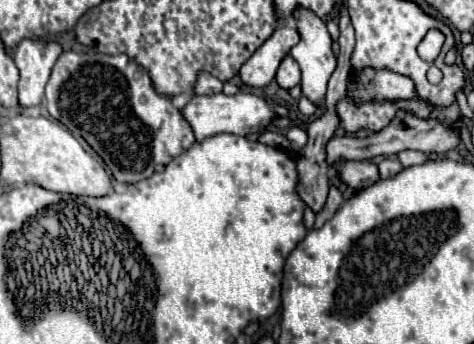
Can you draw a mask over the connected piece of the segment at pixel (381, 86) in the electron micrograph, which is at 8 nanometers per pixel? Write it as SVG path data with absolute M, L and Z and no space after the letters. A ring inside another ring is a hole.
M364 70L358 78L358 82L348 86L348 92L356 96L356 102L364 102L364 100L384 100L384 98L414 98L414 84L412 80L408 80L406 76L396 76L394 72L372 72L372 70Z

